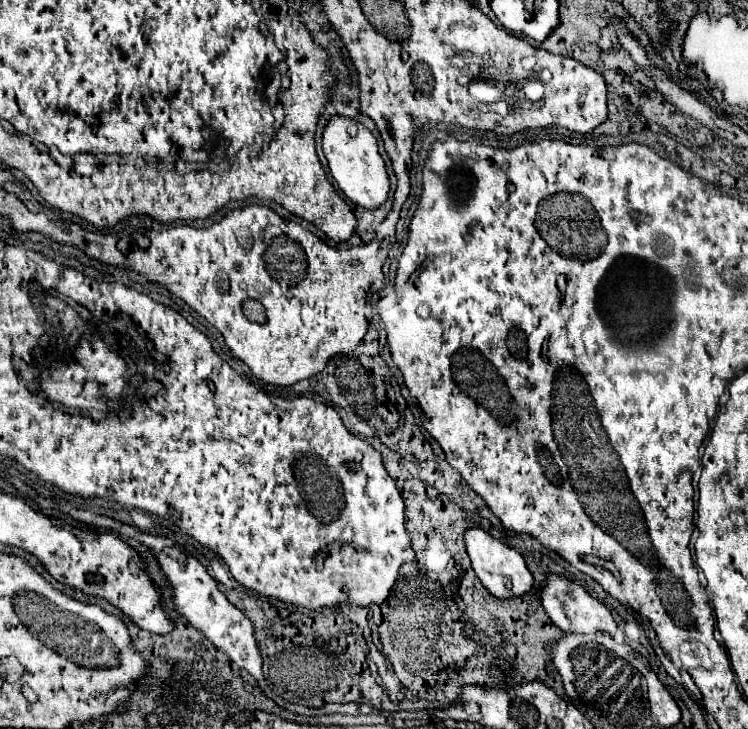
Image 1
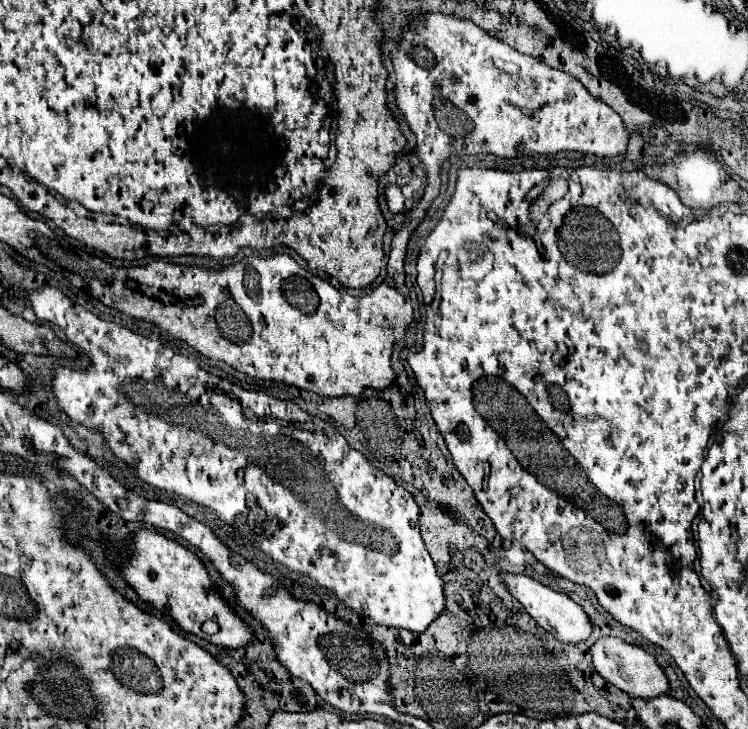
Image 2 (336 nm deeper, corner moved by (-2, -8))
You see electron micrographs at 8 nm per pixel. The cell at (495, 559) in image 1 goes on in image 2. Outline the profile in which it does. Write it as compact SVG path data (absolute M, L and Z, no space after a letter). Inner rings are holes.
M499 574L505 588L511 592L511 596L527 610L527 614L541 626L545 628L549 634L553 634L557 640L561 642L583 642L591 636L591 622L587 618L587 614L583 612L583 608L579 604L575 604L567 594L563 592L555 592L547 586L543 586L541 582L523 576L523 574Z

